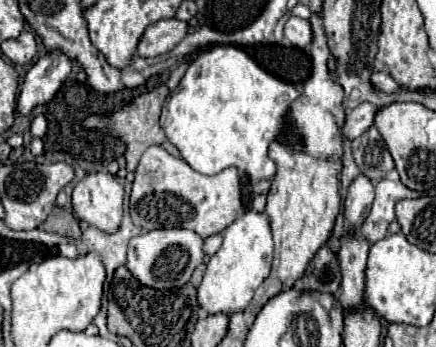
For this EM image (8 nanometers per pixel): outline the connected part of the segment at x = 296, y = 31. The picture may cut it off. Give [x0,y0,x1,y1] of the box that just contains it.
[284,17,312,49]

